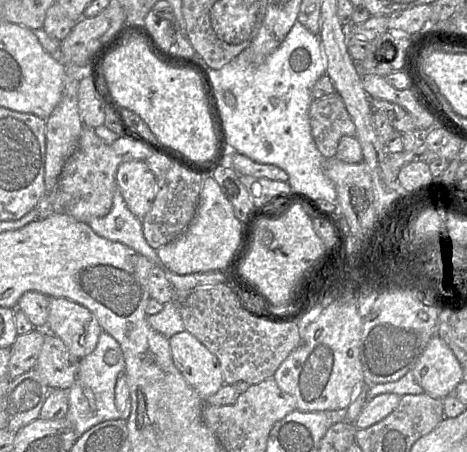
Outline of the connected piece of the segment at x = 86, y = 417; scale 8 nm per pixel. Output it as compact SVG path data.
M102 331L93 352L80 359L76 380L67 390L69 407L65 418L71 423L78 436L96 424L120 418L120 413L115 404L115 386L118 377L124 372L125 359L120 344L109 333Z

